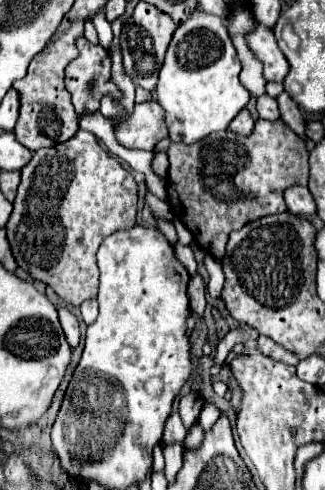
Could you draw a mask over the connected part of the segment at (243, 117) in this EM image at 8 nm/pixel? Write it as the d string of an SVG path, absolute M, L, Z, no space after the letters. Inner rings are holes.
M243 108L243 110L235 116L235 120L229 124L229 130L235 132L235 134L241 134L241 136L247 136L247 134L251 134L253 124L255 124L255 122L253 122L253 118L249 116L247 108Z

